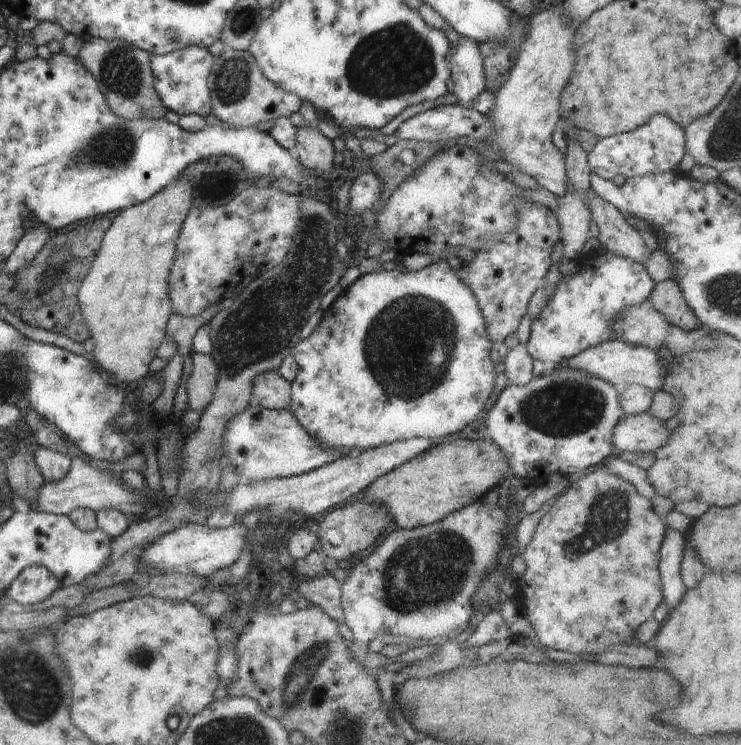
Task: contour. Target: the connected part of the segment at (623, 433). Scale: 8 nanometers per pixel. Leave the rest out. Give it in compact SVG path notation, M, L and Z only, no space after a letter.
M648 413L624 415L612 432L612 446L620 452L653 452L668 444L672 430Z

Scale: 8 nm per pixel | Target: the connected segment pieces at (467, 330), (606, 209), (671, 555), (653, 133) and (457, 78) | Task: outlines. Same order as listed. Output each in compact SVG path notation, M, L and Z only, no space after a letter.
M440 258L419 271L401 272L395 268L390 271L376 271L361 275L332 302L332 306L328 310L323 311L316 330L308 338L298 342L292 349L291 355L294 356L294 360L298 364L298 374L291 382L291 400L288 410L296 416L300 426L312 438L316 438L322 446L328 446L328 448L346 455L361 453L363 450L390 444L394 441L418 437L431 439L452 436L482 415L484 406L492 394L497 375L490 358L490 350L493 345L492 340L488 338L486 320L482 316L476 296L458 278L446 258Z
M592 188L588 194L588 208L594 224L599 228L597 239L601 249L643 264L651 252L650 248L644 243L640 231L627 223L620 210L602 200Z
M666 528L664 542L660 548L659 572L662 580L663 600L671 609L686 594L681 577L681 564L686 546L686 534L678 530Z
M656 114L636 130L602 137L592 151L588 153L588 164L590 171L604 180L612 180L620 174L627 179L675 171L685 154L686 138L684 138L683 128L680 128L668 116Z
M459 36L454 54L451 54L451 77L455 84L454 105L473 109L473 102L486 89L482 58L476 41Z

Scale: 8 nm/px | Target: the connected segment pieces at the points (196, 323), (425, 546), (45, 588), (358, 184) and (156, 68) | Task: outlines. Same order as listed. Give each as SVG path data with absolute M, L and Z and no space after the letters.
M218 303L212 304L206 308L200 316L180 316L180 314L172 313L168 320L165 340L174 340L178 352L183 356L189 355L192 352L193 338L198 328L202 324L209 323L209 320L215 316L218 308Z
M483 499L448 514L436 523L390 532L374 552L347 570L346 578L340 582L341 604L345 624L352 630L353 641L347 645L354 660L363 663L370 640L382 634L409 636L426 642L437 636L454 639L470 626L472 596L482 578L494 569L502 544L507 542L502 536L502 530L506 528L508 514L496 505L484 504Z
M32 565L16 576L6 592L22 609L28 609L36 602L46 600L59 587L61 583L46 567Z
M364 170L354 180L349 193L348 208L354 214L362 214L364 210L372 208L375 202L382 198L382 182L370 170Z
M186 46L162 56L151 55L150 68L154 76L154 88L167 110L179 115L198 115L202 118L212 114L208 77L212 72L214 57L207 48Z

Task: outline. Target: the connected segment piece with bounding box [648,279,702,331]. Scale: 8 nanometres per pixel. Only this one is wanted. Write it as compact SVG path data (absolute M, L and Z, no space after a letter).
M675 279L655 284L652 294L648 296L648 302L668 320L668 324L672 324L676 328L687 331L702 328L692 307L689 307L684 300L682 291Z

